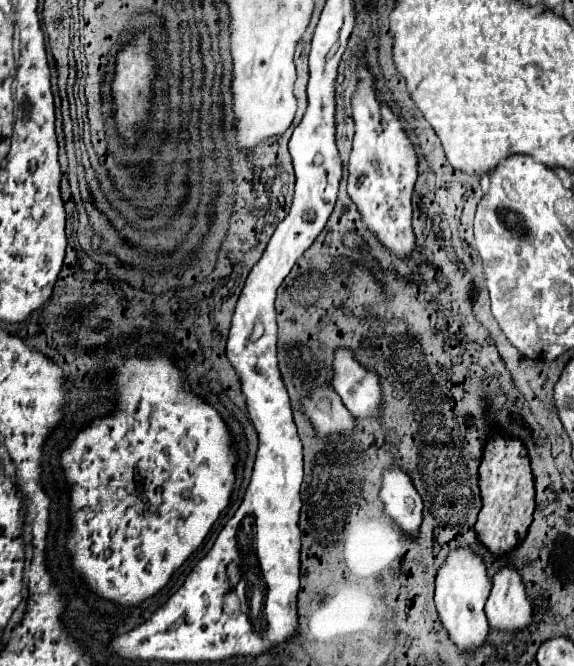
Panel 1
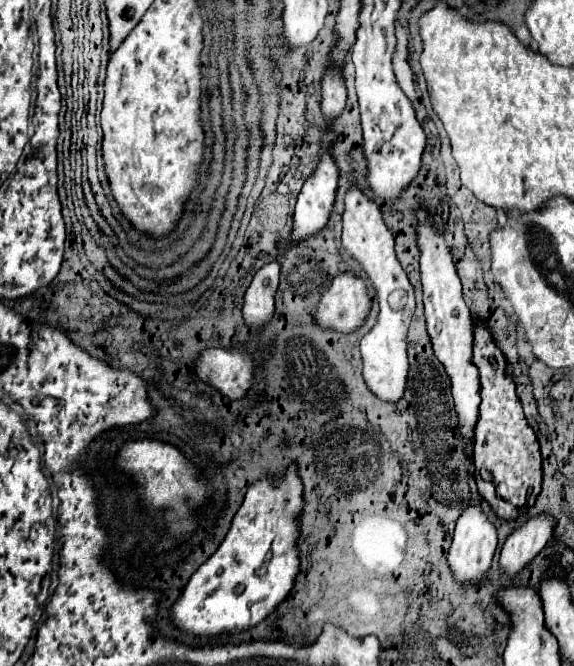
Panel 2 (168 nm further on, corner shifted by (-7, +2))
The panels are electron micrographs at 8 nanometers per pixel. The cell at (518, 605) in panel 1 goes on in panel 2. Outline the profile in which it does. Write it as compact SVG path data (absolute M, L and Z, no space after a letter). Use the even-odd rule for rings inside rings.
M543 511L517 527L501 547L501 569L507 575L519 573L547 545L557 525L555 521L553 513Z

